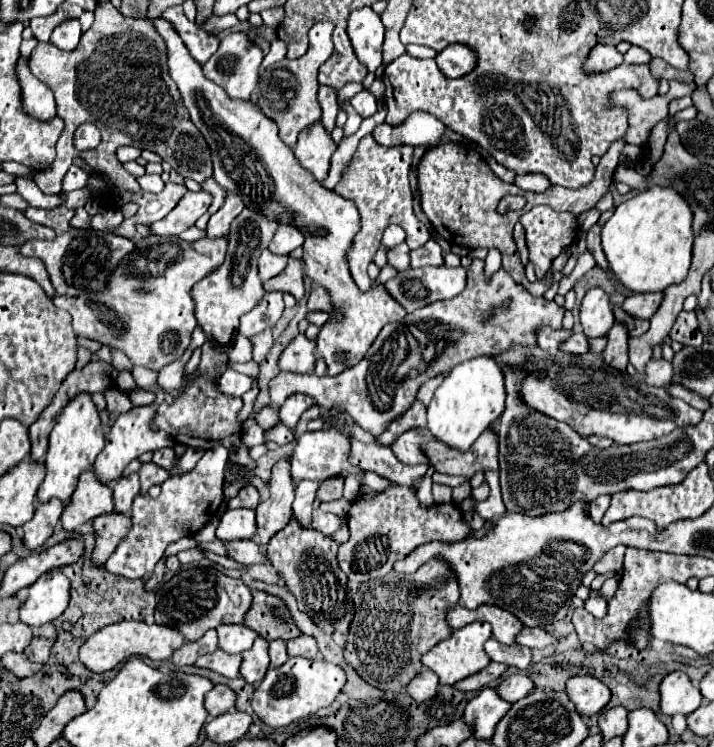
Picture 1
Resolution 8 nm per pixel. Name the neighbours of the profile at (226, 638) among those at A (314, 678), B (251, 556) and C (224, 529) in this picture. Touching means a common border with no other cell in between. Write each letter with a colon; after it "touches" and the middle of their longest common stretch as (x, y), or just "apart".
A: apart
B: apart
C: apart

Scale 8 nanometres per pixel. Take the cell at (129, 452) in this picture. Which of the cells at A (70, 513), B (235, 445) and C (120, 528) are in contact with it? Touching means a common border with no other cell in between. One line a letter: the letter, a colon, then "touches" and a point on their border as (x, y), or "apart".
A: touches (99, 479)
B: touches (167, 434)
C: apart

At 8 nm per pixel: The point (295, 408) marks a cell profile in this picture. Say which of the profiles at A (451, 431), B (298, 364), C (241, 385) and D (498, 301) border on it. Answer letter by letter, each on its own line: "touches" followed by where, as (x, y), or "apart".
A: apart
B: apart
C: apart
D: touches (296, 394)

